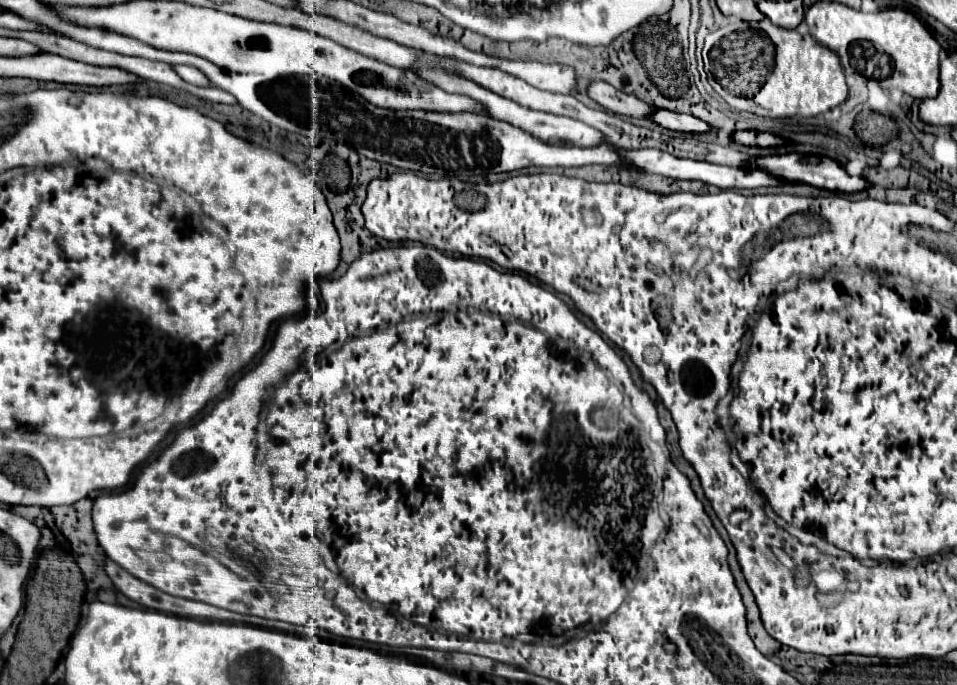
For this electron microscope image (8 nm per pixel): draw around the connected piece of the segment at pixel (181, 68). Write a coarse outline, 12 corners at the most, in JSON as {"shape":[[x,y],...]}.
{"shape":[[175,65],[183,81],[193,85],[209,85],[199,69]]}

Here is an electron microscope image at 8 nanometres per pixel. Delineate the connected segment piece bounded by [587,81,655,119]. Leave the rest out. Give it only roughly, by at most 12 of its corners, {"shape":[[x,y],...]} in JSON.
{"shape":[[609,83],[589,85],[603,109],[649,119],[653,105],[617,91]]}

